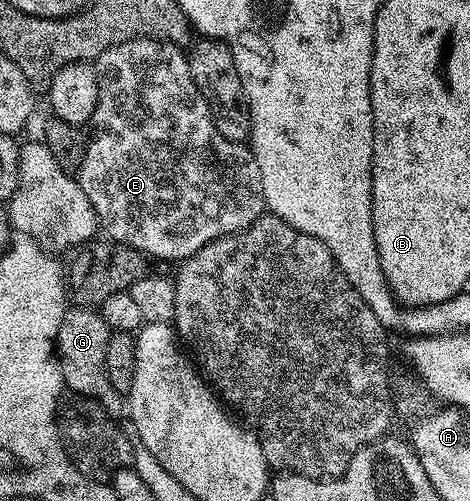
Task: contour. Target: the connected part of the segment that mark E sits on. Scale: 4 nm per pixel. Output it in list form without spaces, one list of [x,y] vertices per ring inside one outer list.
[[[137,37],[128,43],[108,47],[108,51],[104,51],[104,55],[98,57],[94,70],[98,80],[98,102],[96,103],[96,111],[88,122],[84,163],[78,168],[76,180],[84,191],[84,195],[88,195],[88,203],[92,203],[98,216],[99,226],[104,230],[104,233],[106,229],[105,236],[109,240],[120,245],[131,245],[150,259],[159,257],[162,261],[181,263],[196,251],[200,251],[200,247],[204,247],[221,237],[227,237],[230,233],[238,233],[241,229],[246,229],[255,219],[263,216],[266,200],[262,190],[260,167],[256,167],[254,152],[243,142],[224,139],[224,135],[220,135],[220,131],[216,131],[214,116],[210,114],[210,108],[204,95],[200,95],[200,91],[192,79],[187,54],[179,46],[174,45],[171,41]]]

